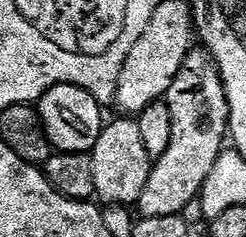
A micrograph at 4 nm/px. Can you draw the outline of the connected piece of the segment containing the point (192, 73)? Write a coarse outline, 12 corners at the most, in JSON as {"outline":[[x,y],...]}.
{"outline":[[190,50],[163,101],[171,142],[135,204],[184,215],[227,146],[210,50]]}

